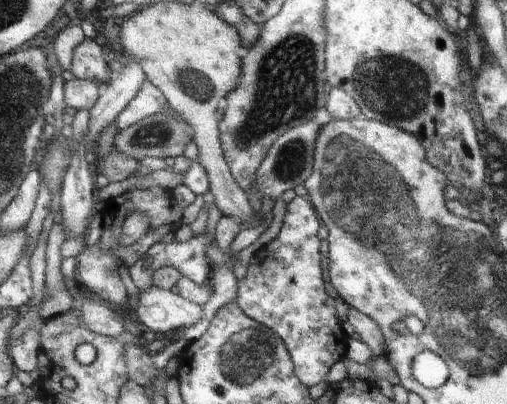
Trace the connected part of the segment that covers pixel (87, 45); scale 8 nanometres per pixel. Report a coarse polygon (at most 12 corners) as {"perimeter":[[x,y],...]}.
{"perimeter":[[94,38],[76,48],[72,72],[79,79],[112,82],[103,46]]}

